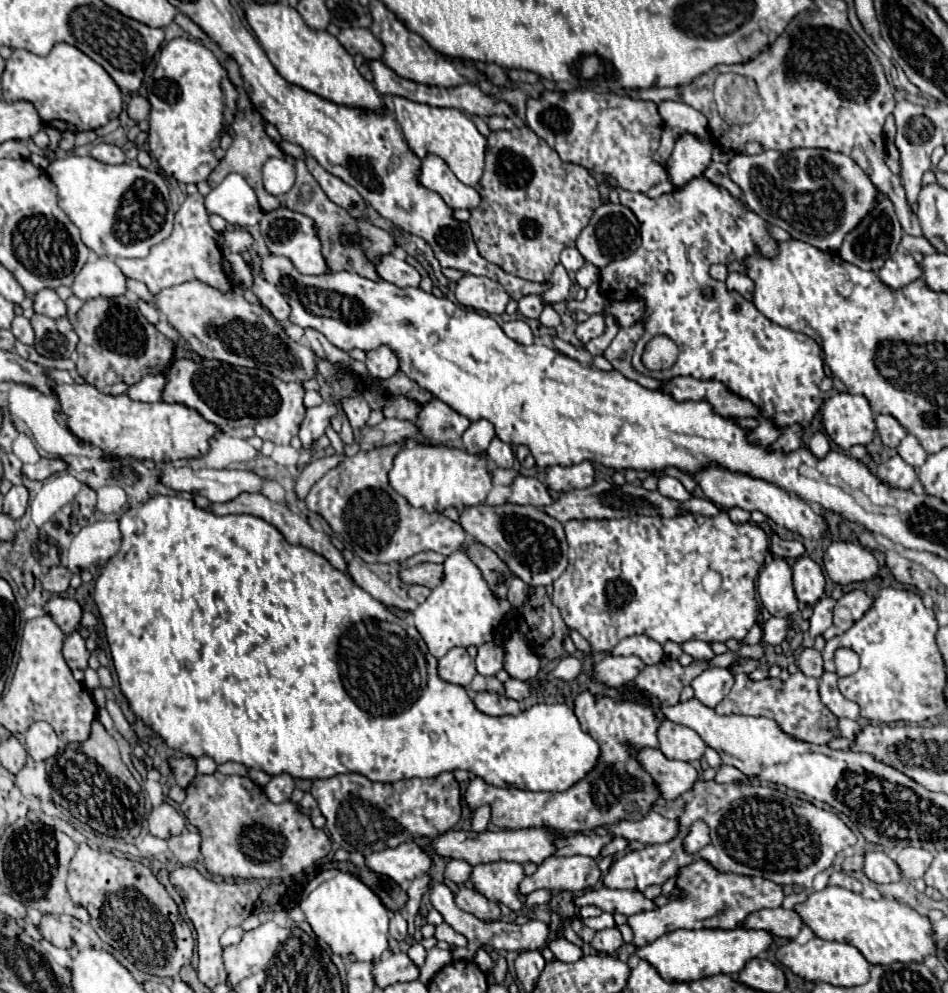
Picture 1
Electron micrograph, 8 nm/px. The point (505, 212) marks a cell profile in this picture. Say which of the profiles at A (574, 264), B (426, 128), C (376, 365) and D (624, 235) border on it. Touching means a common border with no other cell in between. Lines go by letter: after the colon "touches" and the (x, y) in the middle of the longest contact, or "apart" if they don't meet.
A: touches (562, 250)
B: touches (484, 163)
C: apart
D: touches (587, 223)

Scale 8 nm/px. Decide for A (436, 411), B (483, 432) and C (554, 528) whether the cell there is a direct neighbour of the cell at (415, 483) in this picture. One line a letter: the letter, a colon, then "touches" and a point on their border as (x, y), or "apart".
A: touches (441, 443)
B: touches (471, 452)
C: touches (471, 506)

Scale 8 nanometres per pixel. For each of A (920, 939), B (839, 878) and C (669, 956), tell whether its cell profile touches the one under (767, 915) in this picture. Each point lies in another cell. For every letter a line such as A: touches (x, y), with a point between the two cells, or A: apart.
A: touches (799, 916)
B: apart
C: touches (760, 928)

